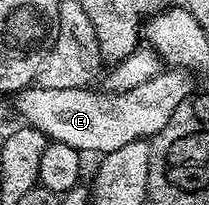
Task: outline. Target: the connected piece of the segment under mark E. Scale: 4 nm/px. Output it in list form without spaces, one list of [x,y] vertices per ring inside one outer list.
[[[167,68],[152,81],[144,81],[144,85],[136,85],[136,89],[127,91],[116,91],[113,93],[103,93],[101,90],[94,91],[90,87],[80,89],[40,89],[37,85],[31,85],[17,92],[18,111],[23,115],[25,122],[29,126],[40,129],[40,133],[46,135],[47,140],[72,145],[80,153],[86,151],[98,151],[99,156],[112,153],[120,149],[120,145],[128,145],[137,139],[149,140],[160,129],[168,125],[169,118],[186,100],[193,96],[191,72],[185,68]]]

